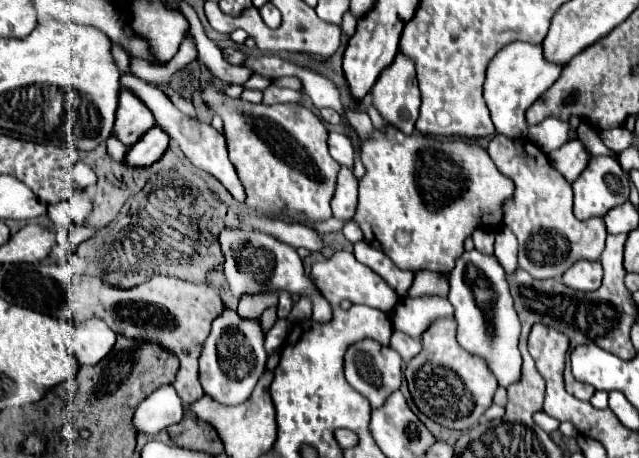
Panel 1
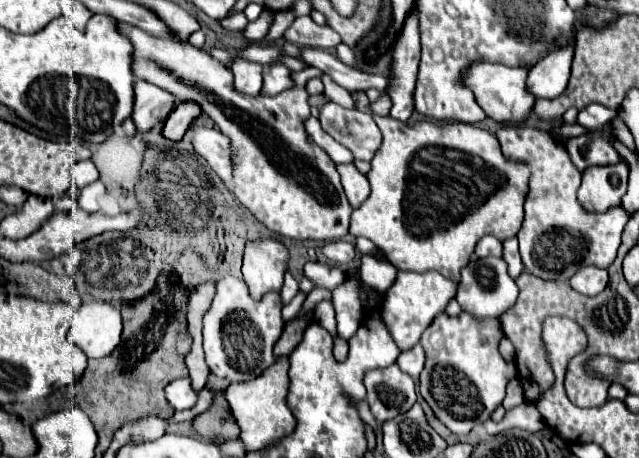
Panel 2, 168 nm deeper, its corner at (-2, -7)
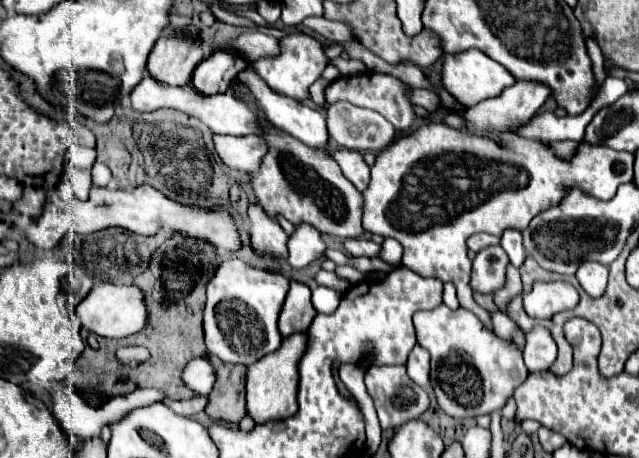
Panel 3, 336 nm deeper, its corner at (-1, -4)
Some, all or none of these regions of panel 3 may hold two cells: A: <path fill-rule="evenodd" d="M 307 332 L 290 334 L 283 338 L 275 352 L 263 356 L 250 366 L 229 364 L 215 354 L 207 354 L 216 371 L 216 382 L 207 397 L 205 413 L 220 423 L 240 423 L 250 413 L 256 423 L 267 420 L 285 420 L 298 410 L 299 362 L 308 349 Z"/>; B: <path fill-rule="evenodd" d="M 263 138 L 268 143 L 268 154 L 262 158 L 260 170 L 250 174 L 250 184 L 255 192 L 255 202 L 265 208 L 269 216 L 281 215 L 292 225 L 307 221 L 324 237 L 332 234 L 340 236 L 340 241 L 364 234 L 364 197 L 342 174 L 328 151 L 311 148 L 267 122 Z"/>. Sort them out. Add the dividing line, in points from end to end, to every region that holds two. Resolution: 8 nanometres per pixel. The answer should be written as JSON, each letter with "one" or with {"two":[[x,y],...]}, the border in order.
{"A":{"two":[[247,367],[244,387],[247,412]]},"B":"one"}

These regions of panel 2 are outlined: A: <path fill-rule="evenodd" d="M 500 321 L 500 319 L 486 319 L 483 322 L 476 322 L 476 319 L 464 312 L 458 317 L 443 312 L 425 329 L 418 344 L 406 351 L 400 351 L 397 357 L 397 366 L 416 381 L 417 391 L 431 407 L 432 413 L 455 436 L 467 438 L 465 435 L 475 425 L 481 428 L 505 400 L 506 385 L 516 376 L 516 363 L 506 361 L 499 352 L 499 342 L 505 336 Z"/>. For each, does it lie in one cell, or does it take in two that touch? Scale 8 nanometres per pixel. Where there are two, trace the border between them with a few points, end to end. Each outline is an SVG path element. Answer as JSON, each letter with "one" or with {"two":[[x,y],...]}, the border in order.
{"A":{"two":[[419,342],[425,360],[417,382]]}}

